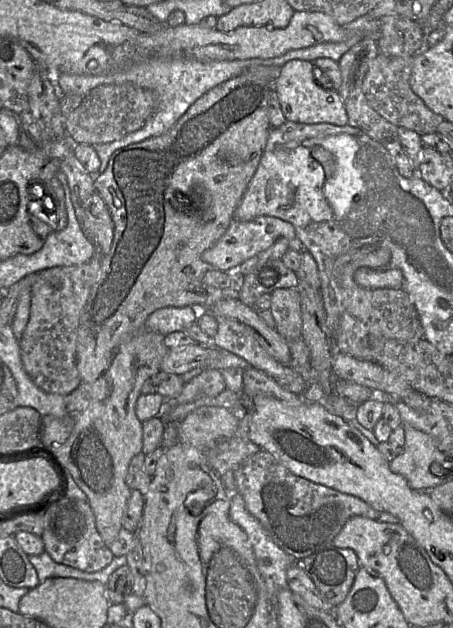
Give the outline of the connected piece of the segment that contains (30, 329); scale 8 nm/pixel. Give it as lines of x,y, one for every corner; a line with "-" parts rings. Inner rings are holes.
95,248
94,256
84,264
44,269
31,288
30,316
19,340
21,360
30,379
47,393
66,396
81,384
76,366
77,330
103,256

